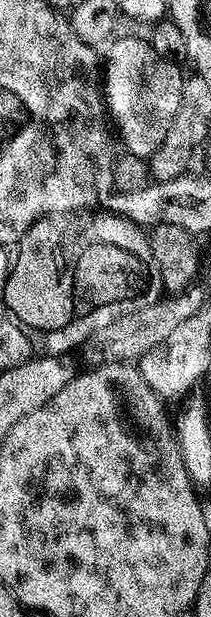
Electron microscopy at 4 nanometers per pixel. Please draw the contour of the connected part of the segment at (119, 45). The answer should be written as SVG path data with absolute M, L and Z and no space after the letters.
M118 37L106 46L107 57L105 53L105 64L101 69L105 109L117 130L121 145L123 140L122 148L138 157L150 159L157 147L165 143L169 123L173 123L173 115L177 115L177 107L183 98L185 73L179 70L182 68L176 62L157 55L150 40Z

